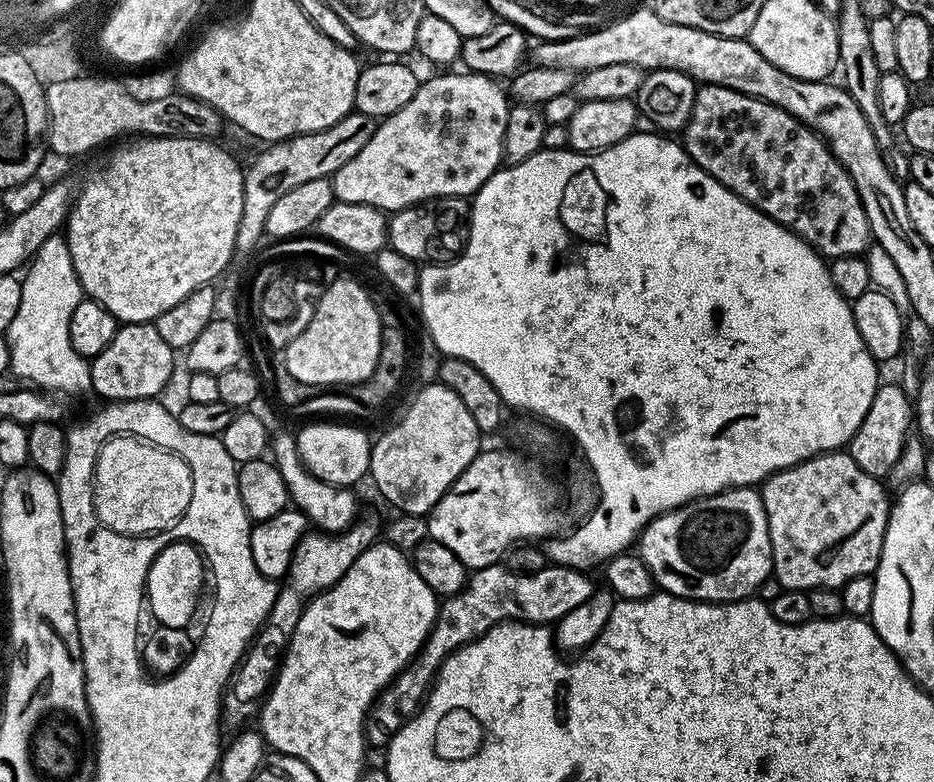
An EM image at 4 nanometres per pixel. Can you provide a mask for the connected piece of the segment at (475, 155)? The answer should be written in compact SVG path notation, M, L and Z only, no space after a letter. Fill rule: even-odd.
M459 71L449 76L436 76L433 80L425 79L402 110L383 117L377 123L370 142L366 142L366 146L346 162L346 166L330 177L332 195L337 201L374 206L385 214L391 214L439 196L471 197L498 171L504 158L509 93L505 89L503 92L491 76Z

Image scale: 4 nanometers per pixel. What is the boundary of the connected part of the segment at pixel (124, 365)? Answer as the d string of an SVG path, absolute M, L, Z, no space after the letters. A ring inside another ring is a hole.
M155 323L125 324L116 329L114 338L110 338L110 346L102 350L102 354L91 357L93 393L97 392L108 402L121 400L151 400L159 397L160 391L168 384L172 376L172 356L174 350L166 346Z

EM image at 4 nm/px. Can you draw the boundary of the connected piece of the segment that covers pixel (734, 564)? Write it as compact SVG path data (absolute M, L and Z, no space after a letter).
M755 487L729 488L726 492L719 492L713 496L704 496L701 500L691 500L681 508L670 510L658 518L654 518L640 533L638 541L638 555L645 566L649 568L655 583L671 596L681 596L684 600L702 600L710 604L731 604L737 600L747 600L756 596L758 586L772 576L772 547L770 546L770 530L766 510L762 506L762 498Z

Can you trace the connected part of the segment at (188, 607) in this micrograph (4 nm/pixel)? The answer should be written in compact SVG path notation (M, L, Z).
M174 536L168 542L168 550L148 566L142 578L144 596L148 596L144 610L148 610L148 606L154 606L156 612L152 619L156 632L162 636L162 640L170 642L174 660L180 660L180 668L186 666L188 658L194 656L194 650L198 648L200 630L208 630L216 608L218 583L214 572L210 574L208 570L208 554L196 552L194 544L184 542L182 536Z

